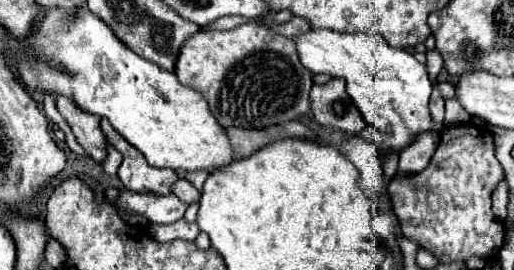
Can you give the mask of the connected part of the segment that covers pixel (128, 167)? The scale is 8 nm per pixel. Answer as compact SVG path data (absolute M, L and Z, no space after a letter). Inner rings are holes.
M102 119L102 131L110 145L114 145L124 161L118 169L118 177L124 183L126 189L134 193L154 193L154 195L172 195L172 185L180 179L174 169L158 169L146 165L146 159L138 149L134 149L128 141L122 141L122 135L118 135L106 119Z

